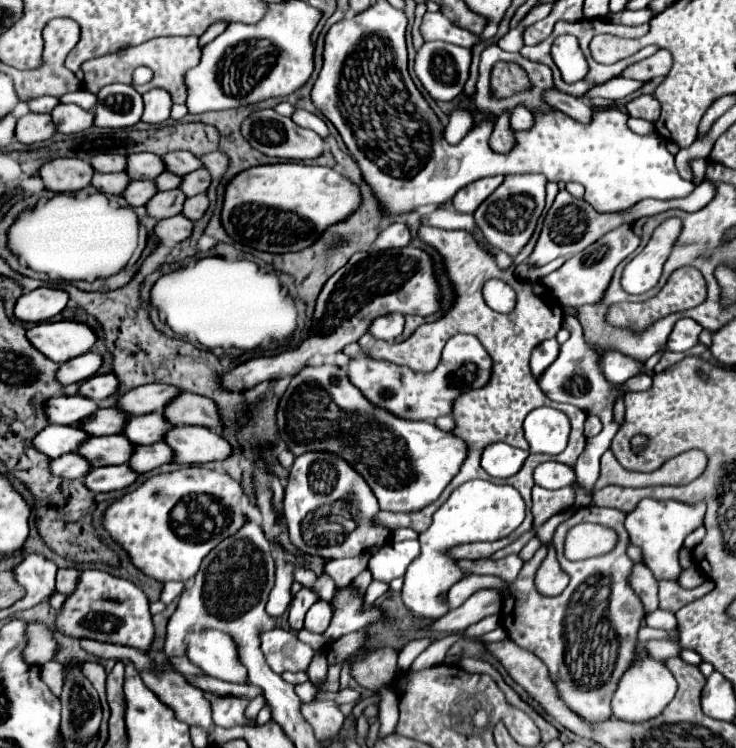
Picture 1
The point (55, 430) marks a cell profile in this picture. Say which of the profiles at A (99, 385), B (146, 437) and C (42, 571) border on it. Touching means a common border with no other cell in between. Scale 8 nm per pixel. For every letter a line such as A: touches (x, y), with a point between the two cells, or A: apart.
A: apart
B: apart
C: apart

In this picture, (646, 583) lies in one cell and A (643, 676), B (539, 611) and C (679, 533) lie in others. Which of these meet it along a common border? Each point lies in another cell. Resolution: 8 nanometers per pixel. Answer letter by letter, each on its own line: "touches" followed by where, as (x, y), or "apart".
A: apart
B: touches (634, 590)
C: touches (650, 570)

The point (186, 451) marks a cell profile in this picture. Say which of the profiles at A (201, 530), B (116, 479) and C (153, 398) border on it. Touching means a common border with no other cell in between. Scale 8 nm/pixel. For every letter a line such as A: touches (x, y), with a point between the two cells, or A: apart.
A: touches (192, 464)
B: apart
C: apart

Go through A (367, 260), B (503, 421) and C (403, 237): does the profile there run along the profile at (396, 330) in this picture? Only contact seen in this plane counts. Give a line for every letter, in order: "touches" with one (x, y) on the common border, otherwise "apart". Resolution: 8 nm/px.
A: touches (385, 314)
B: touches (385, 340)
C: apart

